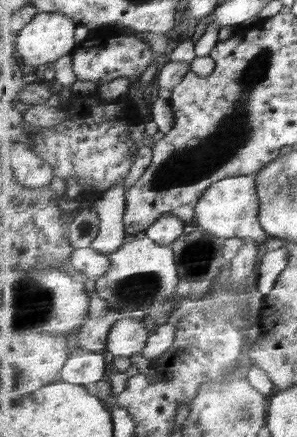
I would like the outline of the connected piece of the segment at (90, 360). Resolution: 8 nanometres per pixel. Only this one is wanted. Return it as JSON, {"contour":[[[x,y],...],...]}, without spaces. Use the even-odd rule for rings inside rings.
{"contour":[[[79,349],[73,351],[62,371],[62,379],[80,386],[99,383],[108,377],[103,353]]]}

